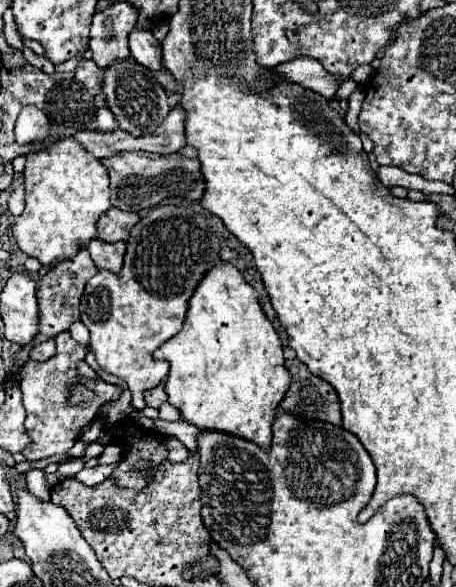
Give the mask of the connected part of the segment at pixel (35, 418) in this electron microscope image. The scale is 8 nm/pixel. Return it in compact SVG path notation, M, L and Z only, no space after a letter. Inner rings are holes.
M61 331L55 337L55 345L57 345L57 353L49 361L45 361L45 363L29 361L27 365L23 365L23 369L19 373L19 387L23 391L23 407L27 411L25 429L31 437L31 443L21 453L31 463L53 457L53 455L63 455L65 451L69 451L75 445L75 441L79 439L81 429L97 417L101 405L105 405L109 401L117 401L121 397L121 387L109 385L101 379L89 379L89 377L83 377L77 373L77 363L85 359L89 349L83 347L81 343L77 343L69 335L69 331ZM77 383L91 389L95 393L95 397L87 403L69 405L69 389Z

